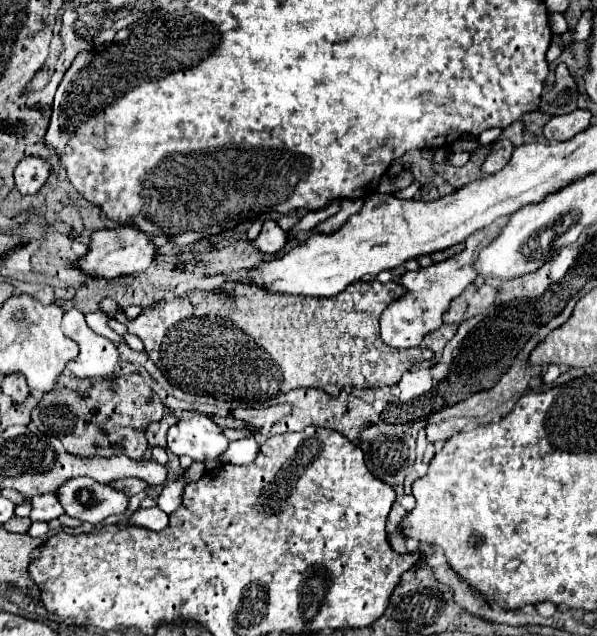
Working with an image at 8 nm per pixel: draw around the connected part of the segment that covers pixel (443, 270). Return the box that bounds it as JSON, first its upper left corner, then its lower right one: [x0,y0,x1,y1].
[380,231,498,349]

